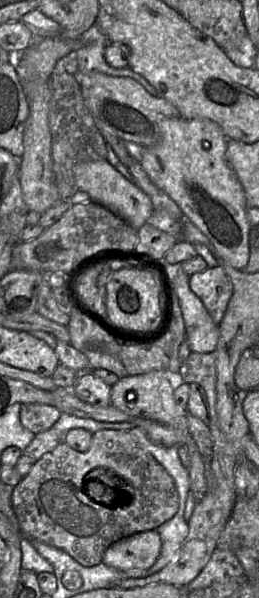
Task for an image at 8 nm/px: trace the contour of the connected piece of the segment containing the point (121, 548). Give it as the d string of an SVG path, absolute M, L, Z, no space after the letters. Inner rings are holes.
M156 529L133 534L110 545L102 563L121 571L148 569L158 559L162 542Z

